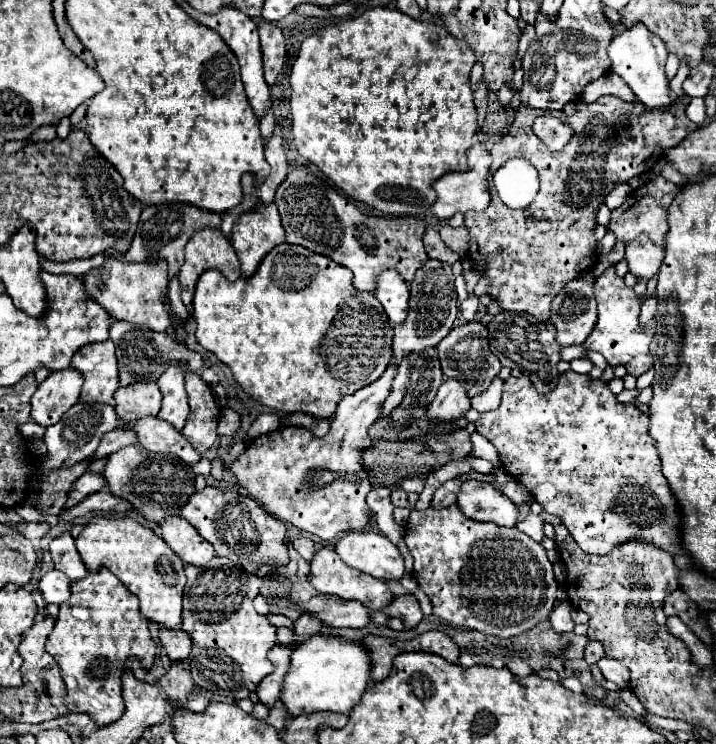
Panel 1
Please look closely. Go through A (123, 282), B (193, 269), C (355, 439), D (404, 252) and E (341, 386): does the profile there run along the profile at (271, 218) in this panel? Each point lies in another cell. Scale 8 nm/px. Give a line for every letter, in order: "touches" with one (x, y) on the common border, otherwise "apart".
A: apart
B: touches (236, 256)
C: apart
D: touches (281, 220)
E: touches (262, 259)

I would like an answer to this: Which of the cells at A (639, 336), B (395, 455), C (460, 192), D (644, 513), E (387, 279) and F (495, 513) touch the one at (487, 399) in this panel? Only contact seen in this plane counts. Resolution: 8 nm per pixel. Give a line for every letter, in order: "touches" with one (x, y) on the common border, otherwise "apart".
A: apart
B: apart
C: apart
D: touches (499, 402)
E: apart
F: apart

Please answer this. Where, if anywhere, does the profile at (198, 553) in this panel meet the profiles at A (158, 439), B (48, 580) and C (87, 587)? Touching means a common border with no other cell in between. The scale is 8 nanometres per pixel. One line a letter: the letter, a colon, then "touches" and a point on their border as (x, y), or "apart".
A: apart
B: apart
C: apart

